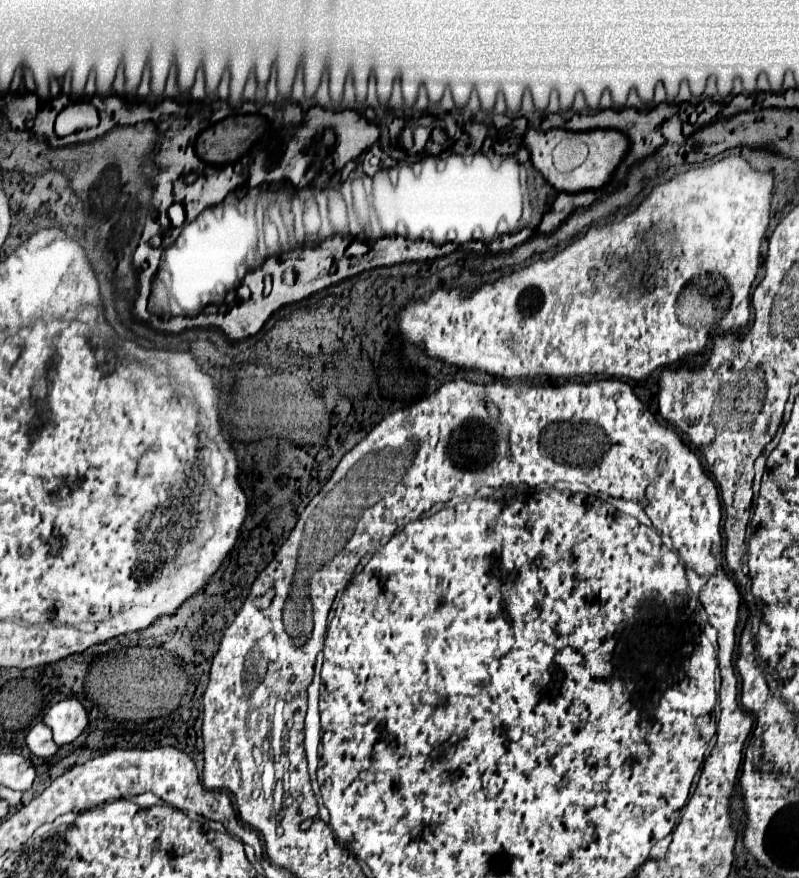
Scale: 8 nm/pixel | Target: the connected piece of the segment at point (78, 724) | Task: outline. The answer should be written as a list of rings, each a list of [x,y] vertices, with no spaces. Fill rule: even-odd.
[[[78,699],[58,701],[42,719],[54,733],[58,747],[72,743],[88,725],[88,713]]]

